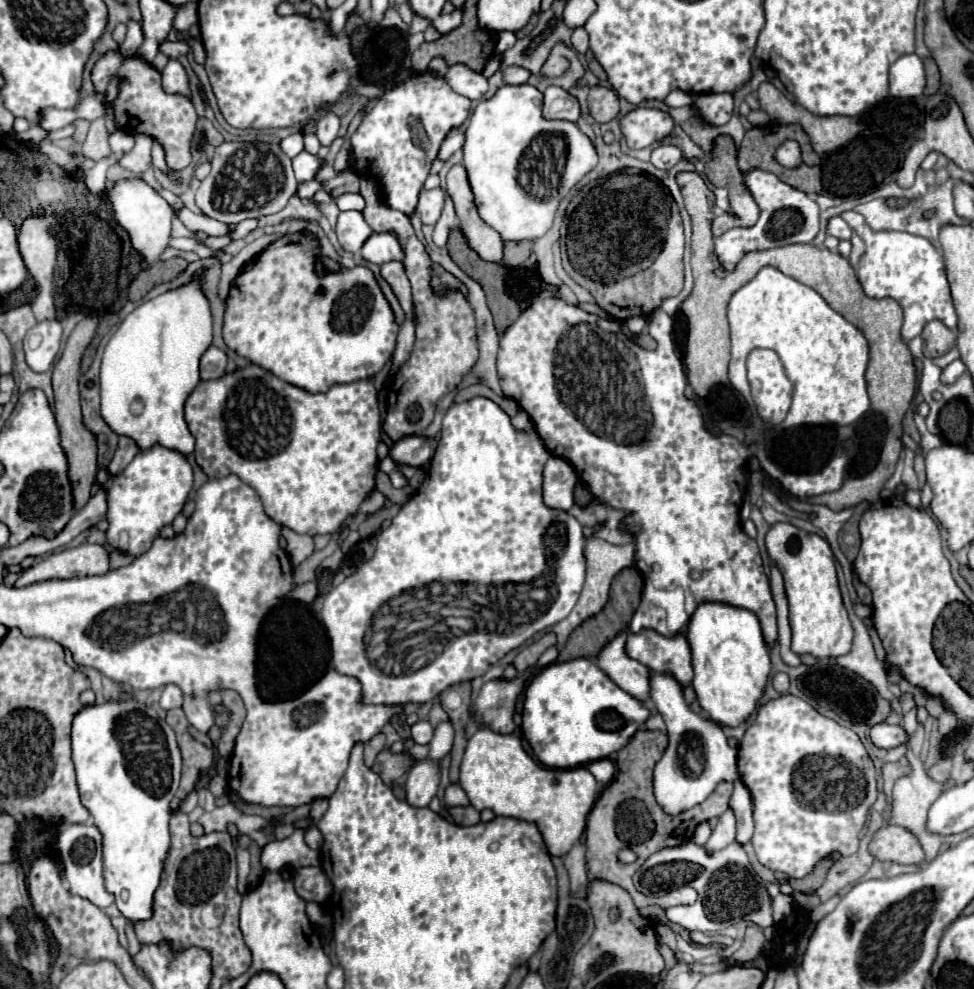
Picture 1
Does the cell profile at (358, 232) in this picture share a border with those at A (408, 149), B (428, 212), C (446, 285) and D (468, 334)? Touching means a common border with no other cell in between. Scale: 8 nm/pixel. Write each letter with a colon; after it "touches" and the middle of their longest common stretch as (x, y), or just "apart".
A: apart
B: apart
C: apart
D: touches (366, 222)

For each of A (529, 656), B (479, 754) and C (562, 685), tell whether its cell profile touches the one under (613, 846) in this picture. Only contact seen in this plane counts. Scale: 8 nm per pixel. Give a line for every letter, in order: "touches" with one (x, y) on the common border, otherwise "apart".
A: apart
B: touches (589, 813)
C: touches (628, 742)

